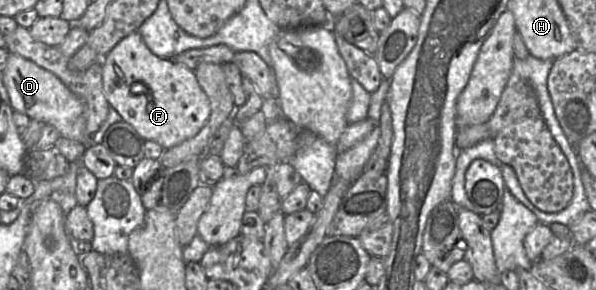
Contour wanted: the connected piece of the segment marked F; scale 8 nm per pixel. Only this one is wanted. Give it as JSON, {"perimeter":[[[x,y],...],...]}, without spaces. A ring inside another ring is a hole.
{"perimeter":[[[138,31],[123,38],[102,60],[103,91],[110,107],[115,109],[123,121],[132,125],[145,140],[161,145],[165,150],[193,138],[207,123],[211,107],[209,99],[197,81],[195,72],[188,67],[163,59],[153,54]],[[135,82],[143,83],[148,93],[133,95],[130,92]]]}

